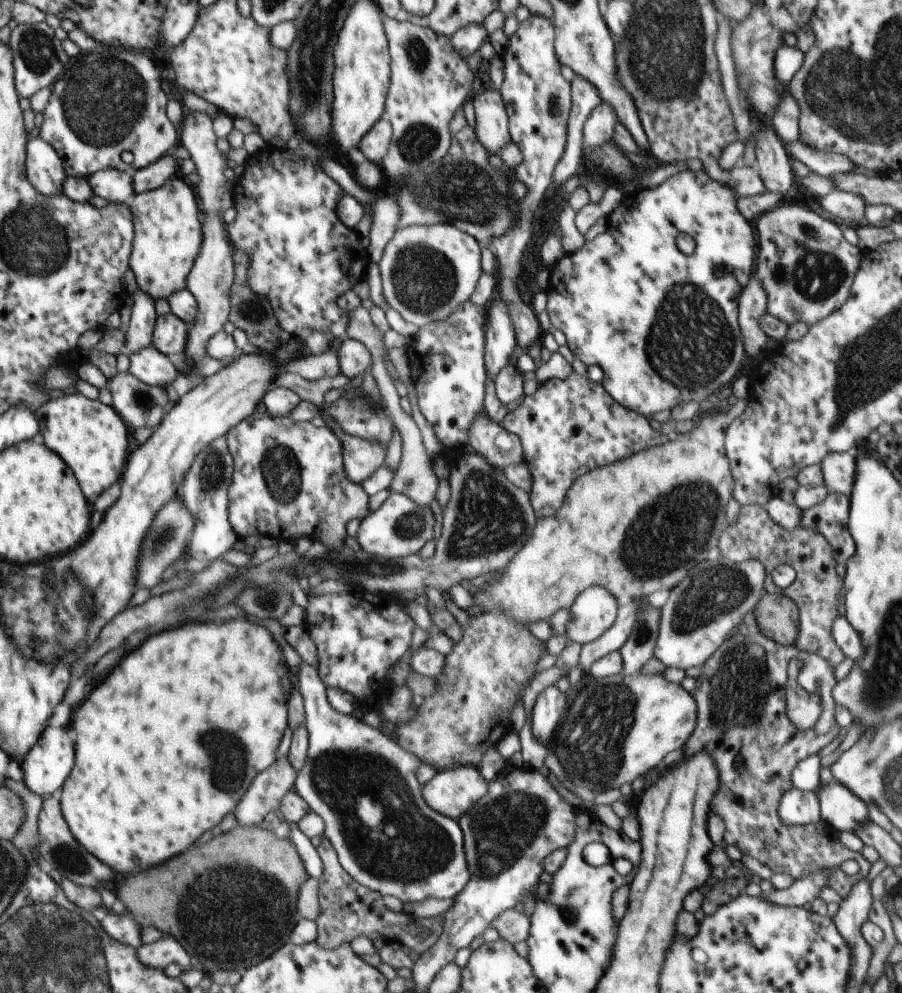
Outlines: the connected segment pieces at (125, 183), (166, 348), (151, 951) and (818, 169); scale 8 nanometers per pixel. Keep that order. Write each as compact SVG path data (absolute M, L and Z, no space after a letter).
M104 169L86 179L95 194L109 203L129 203L135 195L132 174L120 169Z
M174 313L157 316L152 346L169 358L180 356L187 347L189 325Z
M173 936L142 944L137 948L139 961L146 966L164 970L169 964L177 964L184 971L192 969L192 955Z
M794 140L786 147L792 157L807 165L811 171L829 178L834 173L849 173L853 171L855 164L842 154L826 154L822 150L816 150L806 145L801 140Z

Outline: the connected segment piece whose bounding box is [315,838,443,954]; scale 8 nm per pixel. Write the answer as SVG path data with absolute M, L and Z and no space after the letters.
M323 839L317 851L323 862L323 872L317 875L319 879L317 893L321 906L320 916L315 920L317 924L315 942L318 946L334 950L344 943L350 944L356 937L365 936L371 941L382 938L386 944L395 942L398 945L406 945L421 954L440 938L443 929L442 915L425 919L416 917L408 928L410 934L406 934L407 913L388 910L381 894L355 881L342 865L338 864L337 852L328 839Z

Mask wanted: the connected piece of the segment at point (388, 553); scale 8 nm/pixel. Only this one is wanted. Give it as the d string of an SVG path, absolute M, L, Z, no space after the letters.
M391 492L378 510L361 520L356 537L360 550L376 558L399 559L418 553L426 542L434 539L434 526L436 518L428 505L420 505L406 495Z

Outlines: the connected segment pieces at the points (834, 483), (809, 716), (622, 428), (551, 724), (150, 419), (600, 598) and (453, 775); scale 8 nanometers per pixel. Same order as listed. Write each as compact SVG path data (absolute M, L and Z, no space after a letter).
M851 451L826 454L820 466L826 488L849 498L854 484L854 472L856 472L854 453Z
M800 658L792 659L787 668L786 704L788 718L799 731L813 729L823 713L821 698L799 685L797 676L803 667Z
M576 372L565 380L550 379L535 394L524 395L502 425L520 437L523 462L533 478L529 495L536 516L552 516L579 476L667 443L670 437L656 431L649 419L616 402L602 383Z
M550 686L540 693L532 710L532 732L540 744L548 746L561 720L567 715L566 698Z
M129 370L117 372L114 377L107 379L107 389L112 395L112 408L123 418L128 424L131 432L140 427L156 428L161 420L165 417L165 413L170 410L172 404L168 404L168 395L162 387L155 387L144 384L138 380Z
M600 585L583 590L570 608L568 638L585 645L602 636L614 624L619 606L616 597Z
M462 765L437 771L421 791L431 809L457 821L488 792L488 787L477 767Z

